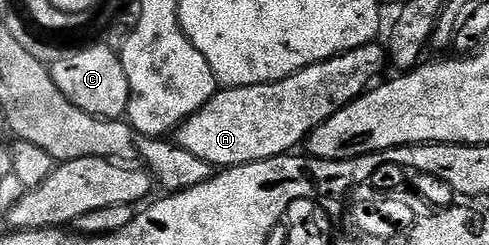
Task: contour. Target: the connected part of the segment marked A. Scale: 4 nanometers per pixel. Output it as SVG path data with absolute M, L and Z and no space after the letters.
M372 43L345 51L340 57L313 63L280 81L240 89L220 88L209 103L205 103L205 107L179 124L173 140L189 151L189 155L197 155L197 159L205 159L205 163L213 167L286 157L298 150L295 148L298 145L300 148L312 131L325 123L325 119L372 88L373 82L384 76L383 68L388 68L388 65L386 48L382 44Z

